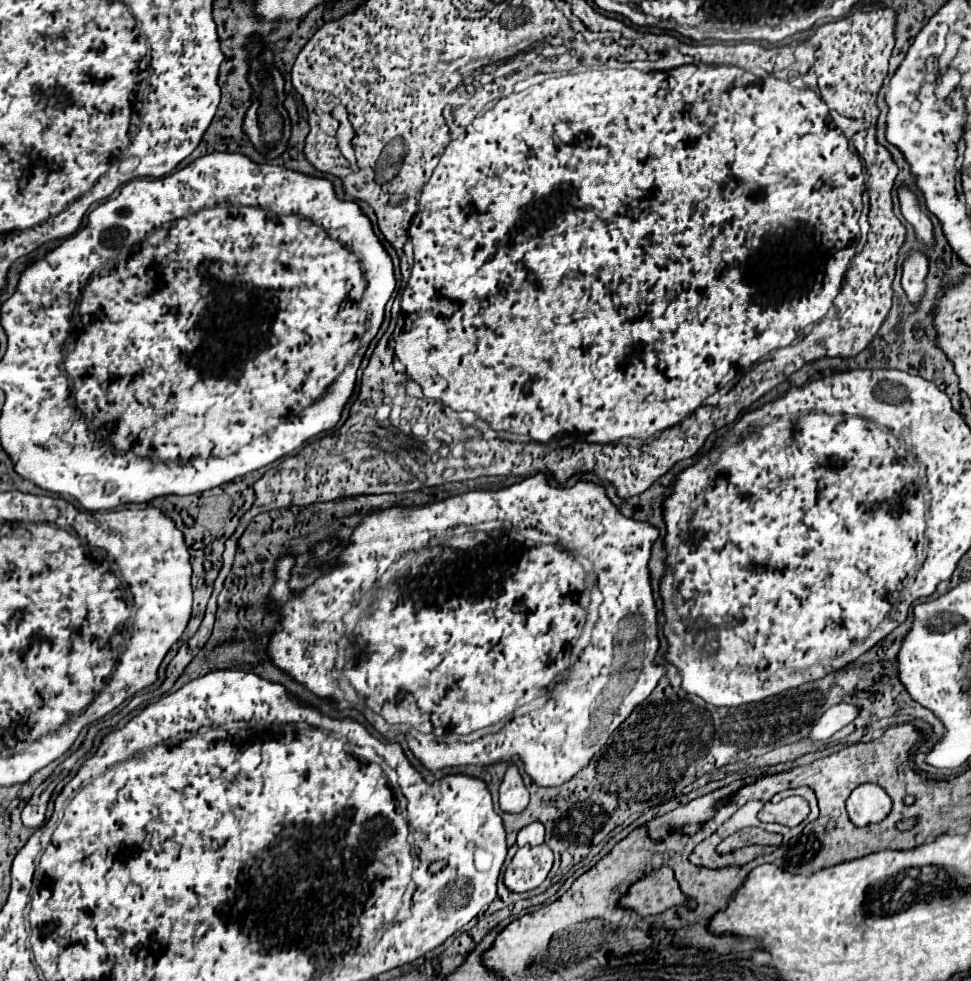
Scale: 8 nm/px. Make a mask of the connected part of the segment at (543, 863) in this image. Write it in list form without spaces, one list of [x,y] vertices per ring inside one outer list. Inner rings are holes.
[[[547,844],[523,846],[513,856],[505,870],[505,884],[513,892],[527,892],[537,888],[553,866],[553,852]]]

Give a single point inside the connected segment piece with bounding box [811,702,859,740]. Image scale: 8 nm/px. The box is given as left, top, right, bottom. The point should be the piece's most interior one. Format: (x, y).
(840, 715)

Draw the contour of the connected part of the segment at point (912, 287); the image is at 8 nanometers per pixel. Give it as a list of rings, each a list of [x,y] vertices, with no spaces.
[[[909,250],[907,260],[903,262],[901,286],[911,302],[919,302],[925,288],[923,284],[925,276],[927,276],[927,256],[921,250]]]

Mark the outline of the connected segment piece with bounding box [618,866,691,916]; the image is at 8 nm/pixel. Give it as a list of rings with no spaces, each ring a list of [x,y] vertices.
[[[667,866],[653,870],[640,882],[631,885],[626,895],[618,902],[619,907],[634,910],[639,916],[661,914],[673,906],[691,906],[689,896],[685,896]]]

